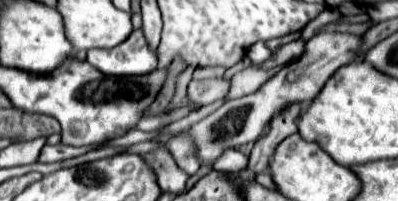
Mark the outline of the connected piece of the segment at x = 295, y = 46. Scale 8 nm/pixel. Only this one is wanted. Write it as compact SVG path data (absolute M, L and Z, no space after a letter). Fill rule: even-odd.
M298 38L298 40L282 46L282 50L284 50L286 58L292 60L292 58L300 58L300 54L304 52L304 46L306 46L306 40L304 40L304 38Z

